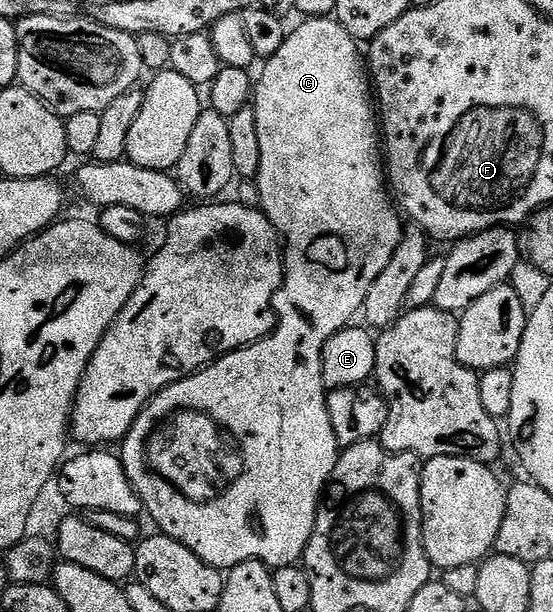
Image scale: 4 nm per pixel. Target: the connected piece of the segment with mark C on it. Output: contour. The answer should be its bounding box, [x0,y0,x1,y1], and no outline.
[120,17,404,571]

